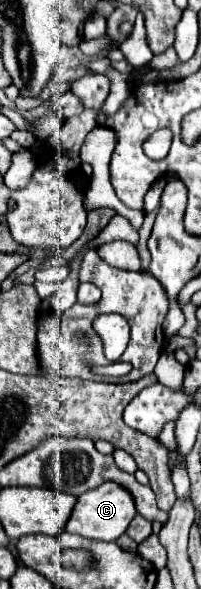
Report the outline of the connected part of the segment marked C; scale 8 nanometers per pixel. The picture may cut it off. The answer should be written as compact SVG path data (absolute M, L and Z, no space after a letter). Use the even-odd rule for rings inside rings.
M105 482L99 488L87 490L85 494L81 494L77 498L73 514L71 514L69 522L65 524L65 532L79 534L79 536L91 538L91 540L115 542L127 530L127 526L135 514L137 514L137 510L135 510L135 502L133 502L131 494L125 492L123 486L119 486L115 482Z

